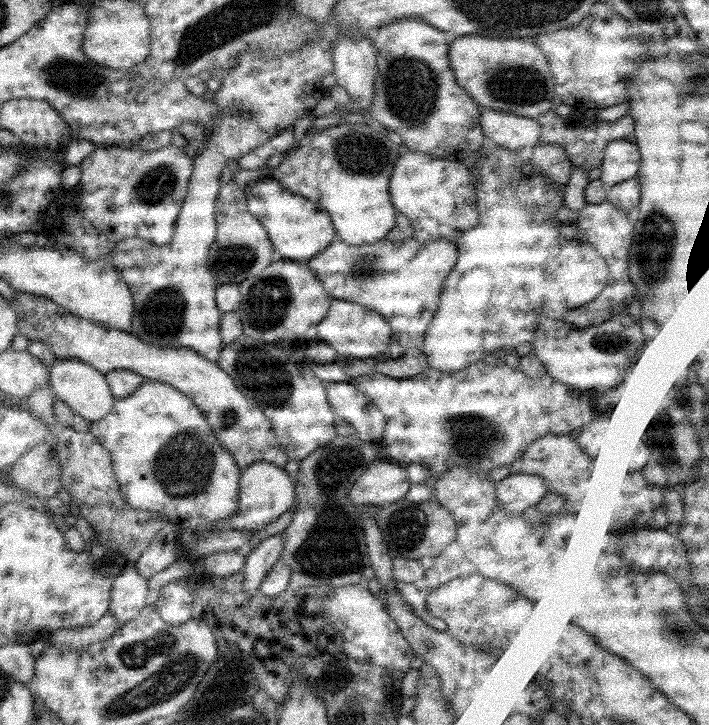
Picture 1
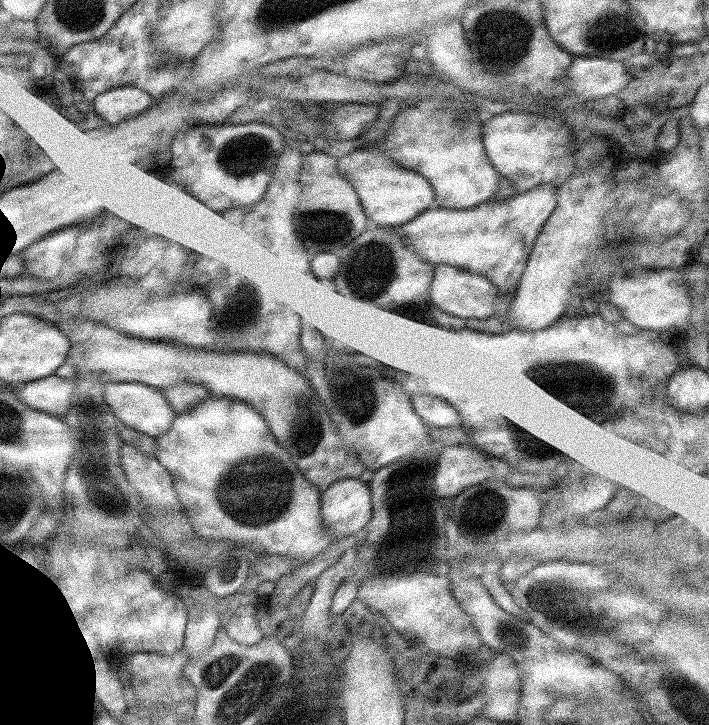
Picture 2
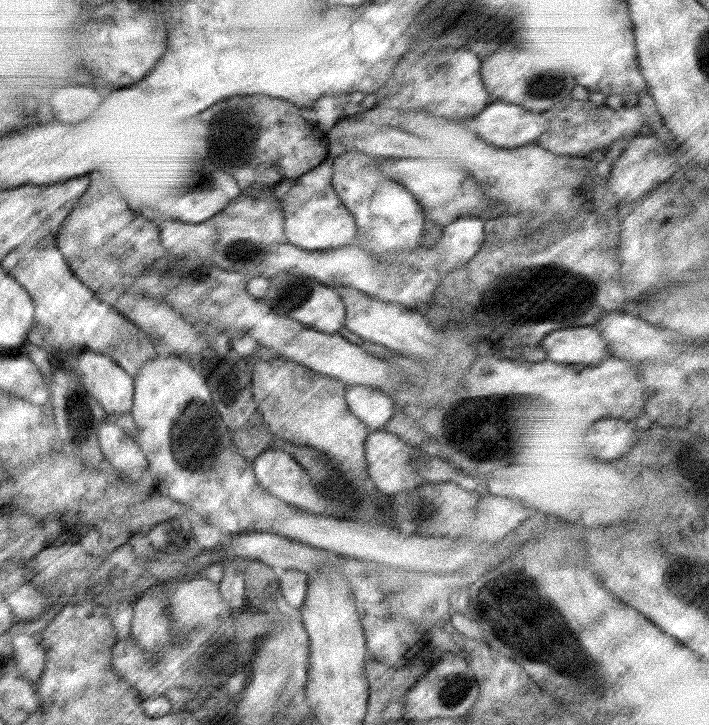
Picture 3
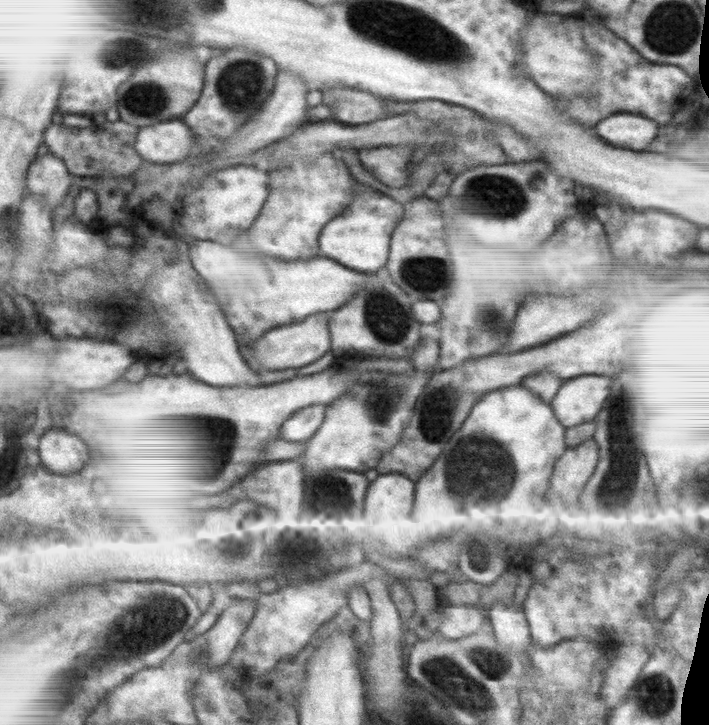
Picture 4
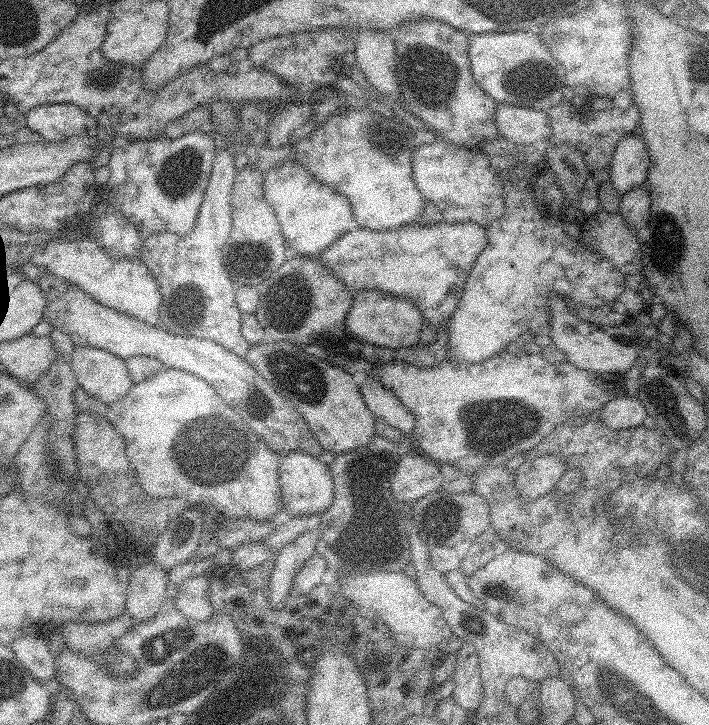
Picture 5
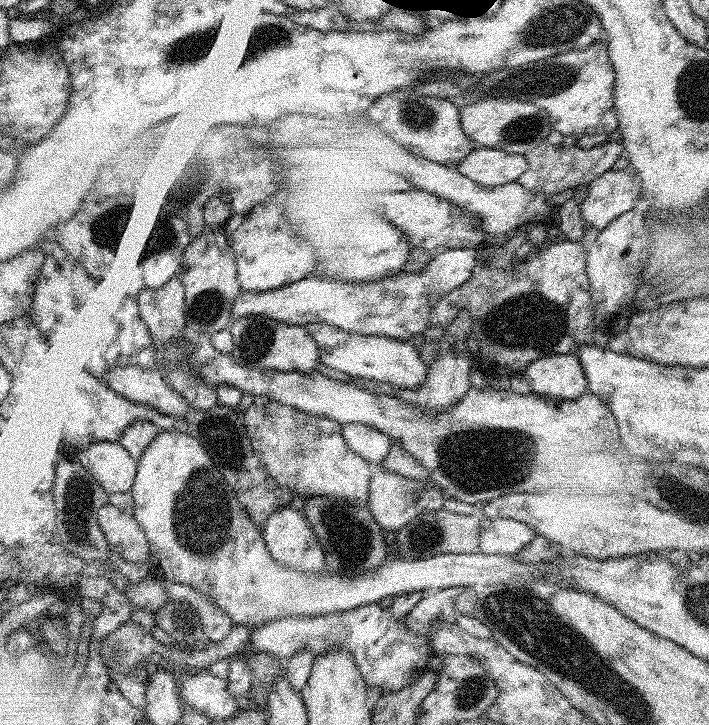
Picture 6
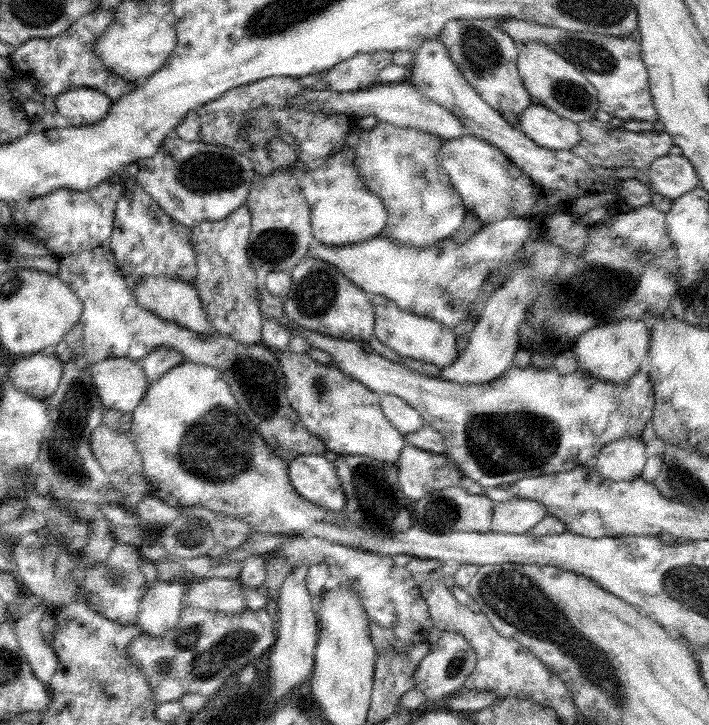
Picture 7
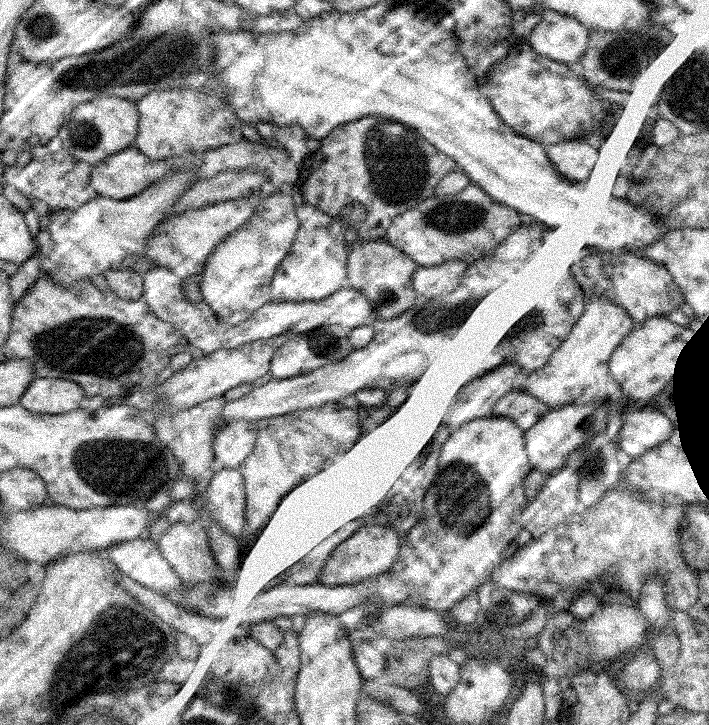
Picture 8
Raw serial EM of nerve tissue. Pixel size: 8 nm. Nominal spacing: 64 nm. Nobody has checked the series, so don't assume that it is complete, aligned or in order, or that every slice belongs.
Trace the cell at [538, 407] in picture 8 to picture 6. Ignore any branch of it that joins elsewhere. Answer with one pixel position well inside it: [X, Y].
[136, 439]

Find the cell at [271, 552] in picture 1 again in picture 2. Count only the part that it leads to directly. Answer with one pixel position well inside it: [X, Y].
[317, 616]

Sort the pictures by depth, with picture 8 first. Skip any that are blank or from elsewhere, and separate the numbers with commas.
8, 3, 6, 7, 4, 2, 5, 1

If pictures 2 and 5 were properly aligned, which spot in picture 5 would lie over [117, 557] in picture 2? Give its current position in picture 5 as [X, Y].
[56, 526]

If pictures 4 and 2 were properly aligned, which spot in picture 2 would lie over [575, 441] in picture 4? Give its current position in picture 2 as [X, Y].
[145, 450]

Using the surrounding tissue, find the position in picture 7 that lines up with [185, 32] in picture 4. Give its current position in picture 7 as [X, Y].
[535, 16]

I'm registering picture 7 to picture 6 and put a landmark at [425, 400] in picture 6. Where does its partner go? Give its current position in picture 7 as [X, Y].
[460, 382]

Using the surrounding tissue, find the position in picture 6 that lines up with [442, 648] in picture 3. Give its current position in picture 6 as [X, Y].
[451, 651]

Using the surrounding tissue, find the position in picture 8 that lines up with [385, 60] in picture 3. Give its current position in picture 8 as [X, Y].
[229, 89]

